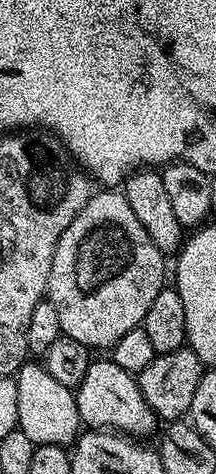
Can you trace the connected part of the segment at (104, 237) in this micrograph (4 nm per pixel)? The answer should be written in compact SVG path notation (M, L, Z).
M101 190L98 196L97 193L90 195L87 206L83 206L71 226L63 230L51 262L47 299L59 314L62 333L90 350L112 349L113 344L127 334L127 330L144 325L147 310L151 310L151 302L155 302L155 294L166 287L165 262L167 256L156 248L143 224L135 218L124 191Z

